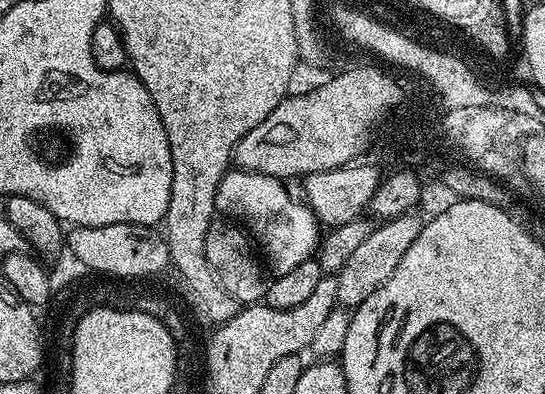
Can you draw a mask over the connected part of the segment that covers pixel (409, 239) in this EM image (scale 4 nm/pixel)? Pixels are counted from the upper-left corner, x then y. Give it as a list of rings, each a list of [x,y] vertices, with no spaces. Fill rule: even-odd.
[[[409,213],[373,226],[366,241],[362,241],[358,244],[358,249],[350,253],[346,265],[342,265],[342,269],[336,275],[338,281],[336,302],[339,306],[354,309],[362,305],[362,301],[366,301],[366,297],[370,297],[370,293],[381,287],[390,278],[390,273],[394,273],[394,269],[398,269],[398,261],[402,261],[406,249],[414,245],[414,239],[424,228],[425,220],[419,219],[418,216],[419,214]]]

